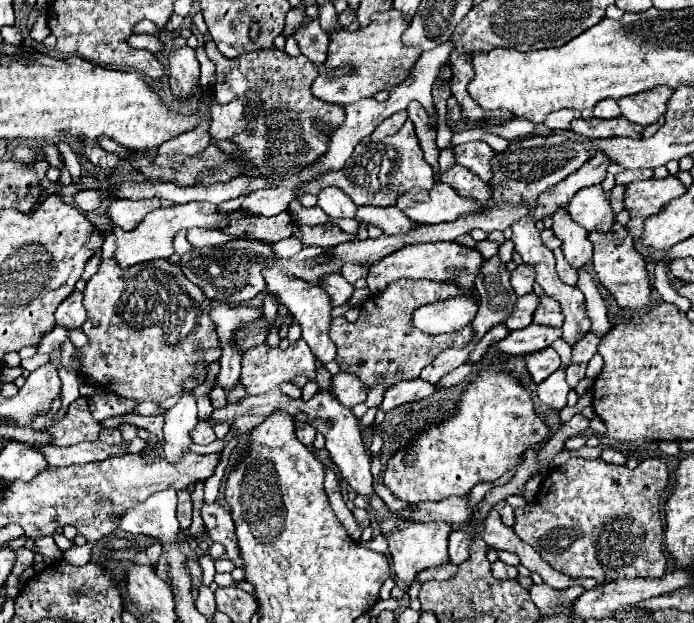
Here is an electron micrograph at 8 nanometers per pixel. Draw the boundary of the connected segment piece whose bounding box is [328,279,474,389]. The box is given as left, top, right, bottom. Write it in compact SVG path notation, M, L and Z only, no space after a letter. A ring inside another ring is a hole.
M398 279L390 283L384 291L370 295L366 303L360 305L360 315L354 323L346 317L334 317L330 325L330 339L336 345L336 363L342 373L354 373L366 389L376 385L380 379L392 387L406 379L418 379L420 371L436 359L444 349L464 349L472 341L472 327L464 325L454 333L426 335L412 325L412 313L420 305L444 301L450 297L464 295L456 283L438 283L428 279Z

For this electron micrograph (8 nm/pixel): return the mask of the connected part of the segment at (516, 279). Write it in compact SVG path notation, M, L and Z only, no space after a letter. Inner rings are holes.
M522 263L512 271L510 285L518 297L532 293L532 283L534 283L534 269L530 269L528 265Z

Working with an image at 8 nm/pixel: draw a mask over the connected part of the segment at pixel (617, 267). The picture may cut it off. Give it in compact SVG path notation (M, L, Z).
M614 223L610 233L588 231L588 239L594 243L594 271L600 279L600 285L608 289L608 293L616 299L620 307L630 309L646 309L654 303L650 297L650 281L646 271L644 257L634 249L634 239L626 233L624 225Z

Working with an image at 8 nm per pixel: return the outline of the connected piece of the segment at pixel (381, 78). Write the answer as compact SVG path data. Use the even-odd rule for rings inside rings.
M396 9L376 13L370 17L370 23L366 27L360 27L356 31L340 29L330 35L330 45L328 45L328 59L326 63L320 65L320 75L310 87L310 93L316 99L322 99L326 103L336 103L336 105L348 105L354 103L362 97L372 97L382 89L392 89L400 81L408 77L408 71L412 69L412 63L420 57L416 47L402 47L402 33L408 29L408 23L404 23L402 15ZM346 67L348 71L342 77L330 79L328 71L336 71Z

